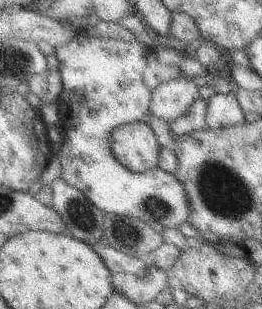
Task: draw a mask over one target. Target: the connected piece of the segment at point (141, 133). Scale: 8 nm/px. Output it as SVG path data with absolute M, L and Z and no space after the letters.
M147 120L119 125L111 138L112 154L131 172L144 173L158 166L162 146Z

